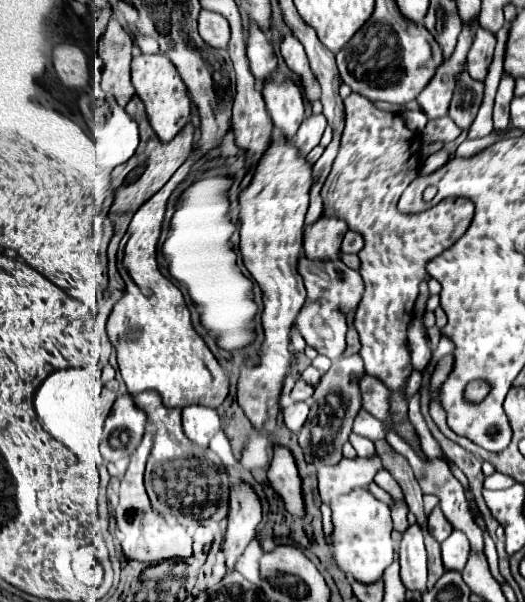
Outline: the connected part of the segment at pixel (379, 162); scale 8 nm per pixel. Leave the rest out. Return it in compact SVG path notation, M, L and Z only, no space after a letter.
M351 93L345 99L345 129L343 129L343 141L339 155L335 159L335 165L327 177L327 185L323 187L323 215L329 217L341 217L347 221L349 229L359 231L365 239L363 251L359 251L361 257L361 277L365 281L365 293L363 301L359 303L357 315L355 315L355 329L361 337L361 351L359 355L365 361L365 371L373 377L377 377L389 391L389 413L393 421L393 429L399 437L403 437L411 449L421 457L427 459L427 455L421 449L421 441L415 433L415 427L411 425L407 417L407 397L405 387L407 379L413 371L411 367L411 355L407 347L407 327L413 319L413 303L419 293L419 283L427 275L427 261L441 255L445 249L449 249L471 225L473 219L473 203L465 197L449 197L438 203L431 209L417 213L417 215L405 215L397 211L397 201L401 193L407 189L407 185L417 177L419 167L419 151L421 151L421 135L411 131L403 117L397 113L381 111L377 109L369 99Z

